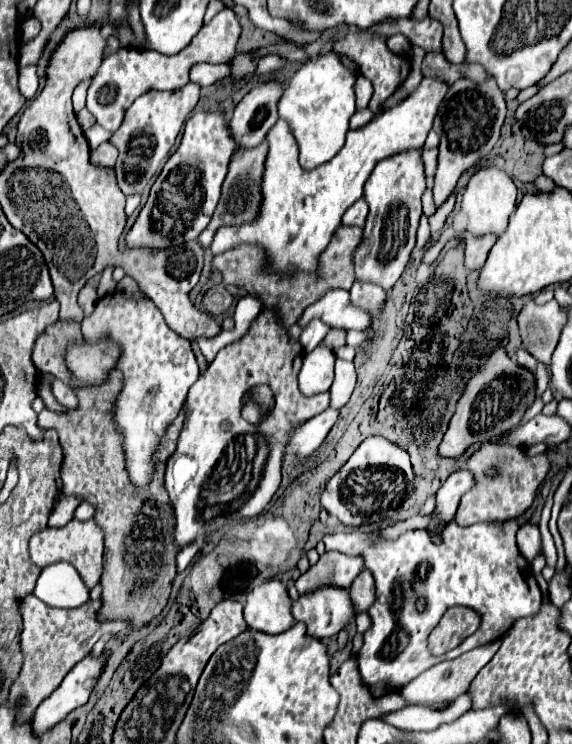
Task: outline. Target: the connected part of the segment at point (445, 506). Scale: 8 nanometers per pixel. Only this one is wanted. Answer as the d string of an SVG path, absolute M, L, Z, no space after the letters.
M458 470L458 472L452 472L444 482L444 486L436 492L436 512L442 520L436 526L428 526L428 530L434 532L436 540L440 540L438 532L442 530L442 524L456 514L456 506L460 498L464 496L464 492L472 488L472 484L476 484L476 476L472 476L472 472L468 470Z

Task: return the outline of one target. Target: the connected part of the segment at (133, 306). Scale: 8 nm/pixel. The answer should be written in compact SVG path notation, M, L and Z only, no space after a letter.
M122 292L106 294L94 312L82 320L86 342L112 340L120 348L116 368L124 374L122 388L112 406L112 420L122 436L128 478L134 486L148 486L156 470L160 440L180 414L188 388L198 380L200 368L190 342L176 334L152 300L130 300Z

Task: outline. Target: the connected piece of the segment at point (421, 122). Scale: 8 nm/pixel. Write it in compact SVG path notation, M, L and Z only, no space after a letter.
M424 78L422 84L398 106L388 108L382 116L376 116L370 124L358 130L348 130L342 150L330 162L324 162L324 166L318 166L310 172L300 168L296 140L288 124L284 124L284 120L278 120L266 136L268 156L264 164L262 202L258 216L246 224L220 228L210 246L212 254L222 254L240 244L248 244L258 246L264 252L264 270L278 272L286 278L298 272L318 274L320 254L332 240L334 232L340 228L346 208L362 198L364 184L374 166L388 156L424 146L446 90L446 82Z

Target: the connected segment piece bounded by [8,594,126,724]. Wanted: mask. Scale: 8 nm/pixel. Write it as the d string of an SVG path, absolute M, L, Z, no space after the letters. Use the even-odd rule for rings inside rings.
M34 594L26 596L20 602L22 614L22 634L20 645L24 661L20 676L12 684L8 697L8 706L16 710L16 724L24 724L32 718L34 710L48 698L64 680L70 668L80 662L92 651L92 646L104 634L116 634L126 628L124 622L96 622L96 612L100 608L100 600L86 602L80 608L50 608L42 604ZM54 618L58 618L54 622Z

